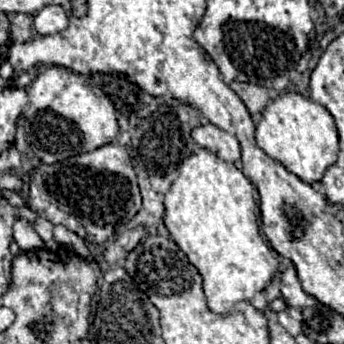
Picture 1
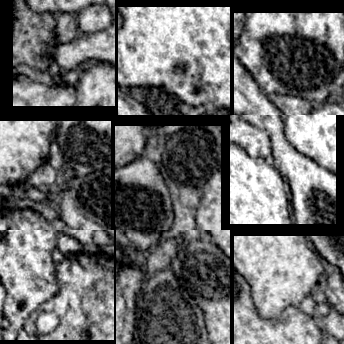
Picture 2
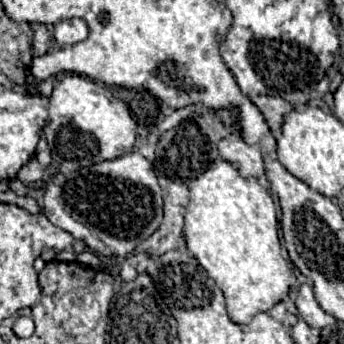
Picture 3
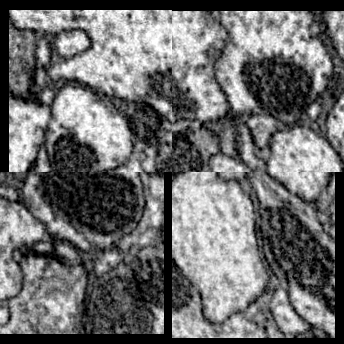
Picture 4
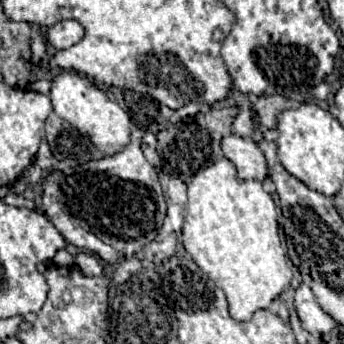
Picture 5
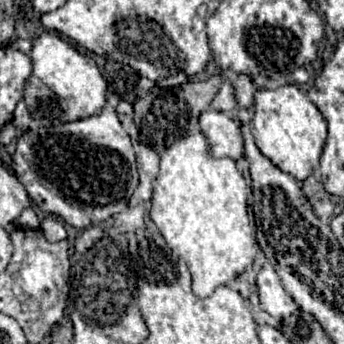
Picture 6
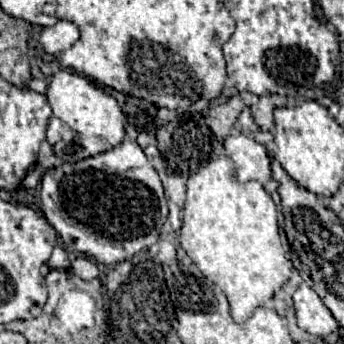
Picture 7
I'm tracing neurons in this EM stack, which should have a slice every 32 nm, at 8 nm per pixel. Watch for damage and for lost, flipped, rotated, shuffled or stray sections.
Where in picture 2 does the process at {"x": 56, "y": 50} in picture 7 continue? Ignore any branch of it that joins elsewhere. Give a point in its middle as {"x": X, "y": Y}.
{"x": 95, "y": 19}

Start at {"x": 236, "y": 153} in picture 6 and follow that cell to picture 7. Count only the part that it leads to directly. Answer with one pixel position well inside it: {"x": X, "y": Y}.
{"x": 251, "y": 159}

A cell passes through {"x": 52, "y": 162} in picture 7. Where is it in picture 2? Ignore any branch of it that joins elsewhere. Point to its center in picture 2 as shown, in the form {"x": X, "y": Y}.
{"x": 55, "y": 155}

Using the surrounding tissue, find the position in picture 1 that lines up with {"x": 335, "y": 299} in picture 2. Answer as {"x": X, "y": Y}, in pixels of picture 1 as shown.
{"x": 287, "y": 294}

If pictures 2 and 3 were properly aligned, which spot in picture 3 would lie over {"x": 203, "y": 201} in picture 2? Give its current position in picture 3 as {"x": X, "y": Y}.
{"x": 193, "y": 200}

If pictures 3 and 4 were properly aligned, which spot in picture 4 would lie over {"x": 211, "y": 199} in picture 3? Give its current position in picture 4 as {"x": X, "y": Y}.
{"x": 190, "y": 199}

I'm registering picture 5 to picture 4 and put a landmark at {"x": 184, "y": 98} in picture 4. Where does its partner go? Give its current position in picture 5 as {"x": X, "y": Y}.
{"x": 192, "y": 81}

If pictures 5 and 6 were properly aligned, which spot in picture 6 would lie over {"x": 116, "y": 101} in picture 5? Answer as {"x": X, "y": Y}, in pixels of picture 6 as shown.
{"x": 97, "y": 67}

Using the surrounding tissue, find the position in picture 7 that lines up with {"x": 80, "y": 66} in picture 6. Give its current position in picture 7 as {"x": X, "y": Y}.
{"x": 99, "y": 102}

